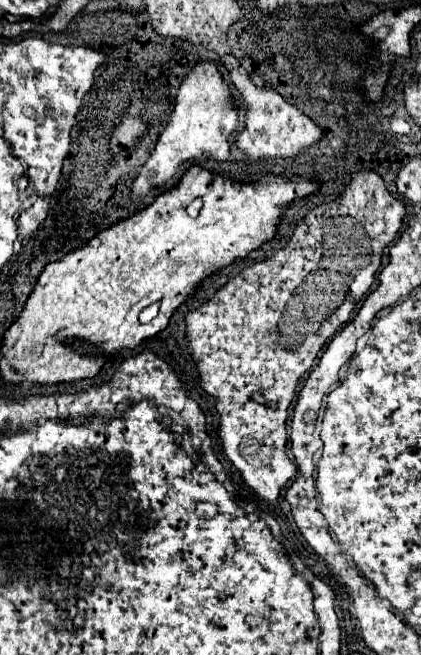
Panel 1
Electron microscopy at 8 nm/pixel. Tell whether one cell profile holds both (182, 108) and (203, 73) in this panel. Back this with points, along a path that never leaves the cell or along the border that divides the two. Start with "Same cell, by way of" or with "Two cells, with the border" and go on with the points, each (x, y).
Same cell, by way of (195, 91)

